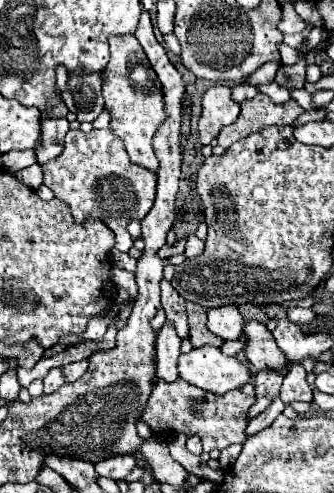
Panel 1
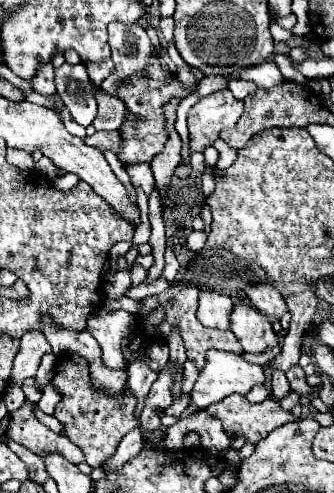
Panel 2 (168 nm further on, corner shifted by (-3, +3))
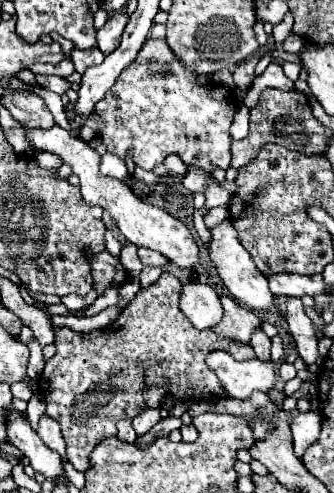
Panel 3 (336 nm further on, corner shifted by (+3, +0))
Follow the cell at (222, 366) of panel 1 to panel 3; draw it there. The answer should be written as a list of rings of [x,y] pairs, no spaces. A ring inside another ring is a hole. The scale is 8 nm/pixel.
[[[210,352],[206,356],[206,364],[216,372],[224,396],[246,398],[254,390],[268,392],[276,382],[274,364],[262,364],[258,358],[238,362],[228,352]]]

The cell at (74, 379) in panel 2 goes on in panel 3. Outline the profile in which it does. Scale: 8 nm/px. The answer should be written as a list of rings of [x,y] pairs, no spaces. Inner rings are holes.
[[[164,274],[148,288],[142,288],[134,300],[120,312],[118,320],[102,330],[94,330],[90,334],[78,334],[66,326],[56,326],[56,354],[46,362],[46,368],[40,378],[42,386],[42,400],[46,402],[46,414],[52,416],[60,428],[62,436],[66,440],[66,454],[68,462],[80,470],[86,472],[90,468],[90,452],[110,436],[116,436],[116,422],[118,420],[132,420],[138,410],[146,406],[160,406],[160,400],[166,392],[170,392],[174,398],[186,402],[194,400],[220,400],[222,388],[218,384],[218,378],[210,368],[206,368],[206,354],[214,350],[224,350],[232,354],[236,360],[252,360],[254,350],[250,344],[234,344],[232,340],[226,340],[222,336],[216,336],[214,332],[202,332],[196,330],[190,320],[180,310],[180,296],[182,296],[182,282],[174,274]]]

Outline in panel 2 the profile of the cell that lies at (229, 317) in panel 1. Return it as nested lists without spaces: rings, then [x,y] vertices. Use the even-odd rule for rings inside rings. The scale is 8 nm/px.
[[[200,291],[196,315],[204,327],[228,329],[232,309],[234,309],[234,303],[230,295],[216,293],[216,291]]]

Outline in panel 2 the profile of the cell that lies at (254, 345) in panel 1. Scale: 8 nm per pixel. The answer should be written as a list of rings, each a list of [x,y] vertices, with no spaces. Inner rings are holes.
[[[246,303],[234,305],[230,331],[236,335],[246,353],[262,353],[268,347],[278,345],[278,335],[272,331],[270,319]]]

